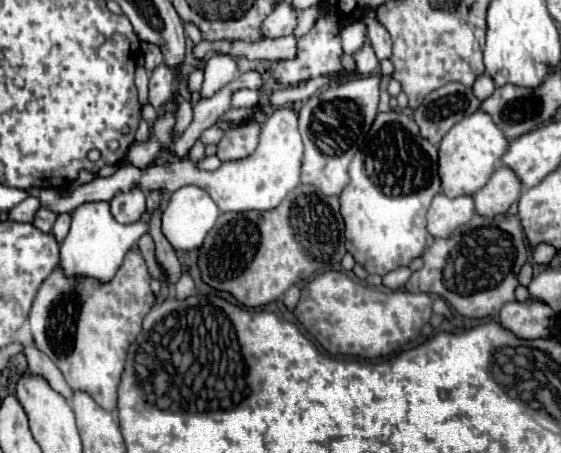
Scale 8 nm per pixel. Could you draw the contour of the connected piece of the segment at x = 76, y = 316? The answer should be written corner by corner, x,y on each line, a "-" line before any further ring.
128,252
122,268
106,284
98,284
98,280
90,280
90,278
70,280
70,278
62,276
62,272
56,268
42,282
42,286
34,298
32,310
30,310
30,326
32,326
32,336
36,342
36,348
40,352
44,352
60,368
60,372
64,374
64,378
72,390
88,392
94,398
94,402
108,412
116,410
118,384
120,384
120,378
124,372
128,346
142,332
142,320
154,304
154,294
150,290
150,278
152,276
148,272
148,266
138,252

